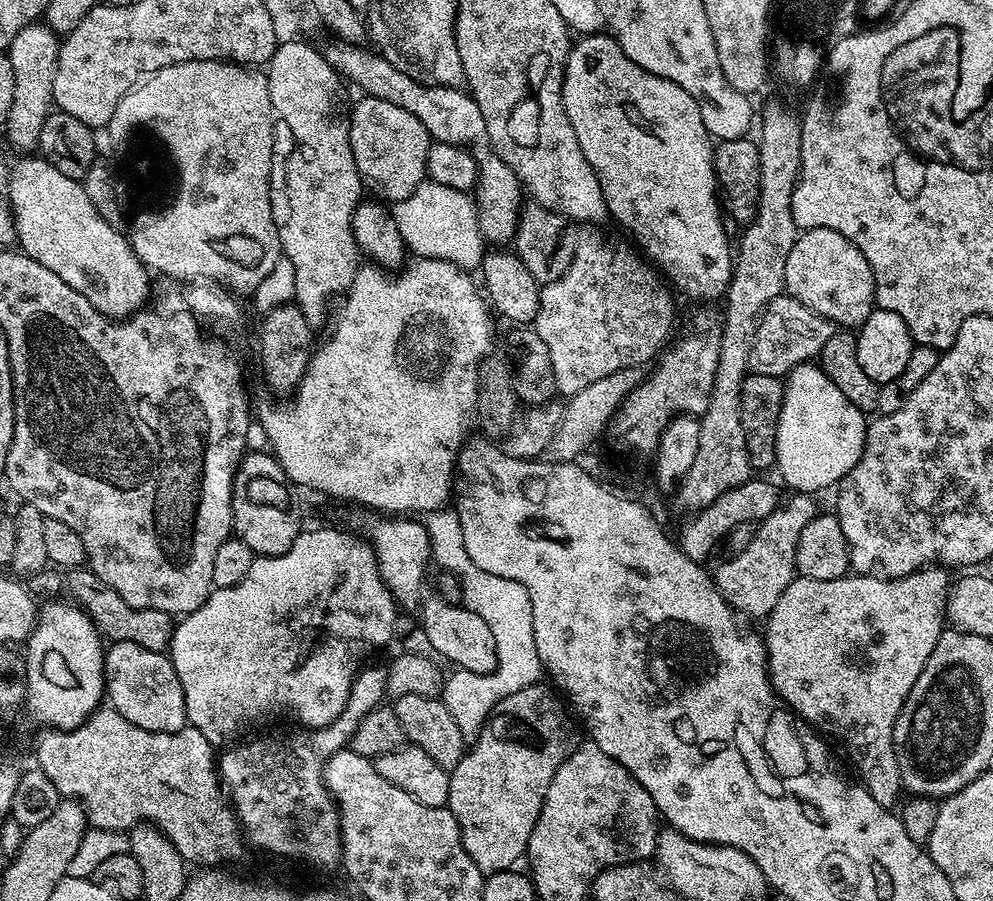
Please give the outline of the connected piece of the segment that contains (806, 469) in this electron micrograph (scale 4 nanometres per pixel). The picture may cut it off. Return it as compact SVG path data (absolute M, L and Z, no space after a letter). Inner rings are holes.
M819 363L799 364L784 380L782 410L776 423L775 471L780 471L781 478L800 494L817 494L823 488L831 489L839 485L841 478L854 470L858 458L862 458L868 426L865 413L860 412L858 406L854 406L854 402L850 402L850 398L838 390L838 386L834 386L830 378L826 378Z

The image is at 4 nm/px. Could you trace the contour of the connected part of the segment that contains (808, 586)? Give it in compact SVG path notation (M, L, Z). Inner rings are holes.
M944 566L920 568L893 580L859 574L833 580L797 575L782 590L778 606L774 606L766 618L768 625L762 628L772 689L804 723L821 733L837 736L848 747L848 756L860 771L859 783L883 808L895 809L902 800L904 783L894 754L894 722L898 722L898 714L910 690L914 690L918 674L922 674L930 654L934 654L934 646L945 627L948 575L949 569Z

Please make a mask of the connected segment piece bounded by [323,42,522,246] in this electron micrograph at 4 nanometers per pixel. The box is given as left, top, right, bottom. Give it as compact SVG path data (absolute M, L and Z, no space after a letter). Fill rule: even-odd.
M332 42L329 48L323 49L323 54L332 69L339 72L349 85L357 84L364 96L382 98L386 102L394 102L394 106L402 106L402 110L410 110L410 114L414 114L414 118L418 118L418 122L426 126L433 141L467 146L472 157L476 159L474 203L480 232L485 241L492 246L507 245L504 243L507 240L509 243L515 237L522 207L522 185L514 170L510 170L510 166L506 166L502 158L498 158L498 154L489 144L486 122L482 122L482 110L478 110L478 102L474 102L471 94L464 88L430 86L414 82L410 74L402 74L402 70L386 62L386 58L381 56L379 51L368 46Z

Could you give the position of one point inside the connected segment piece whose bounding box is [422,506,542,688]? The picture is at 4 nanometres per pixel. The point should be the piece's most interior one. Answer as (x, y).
(506, 607)

